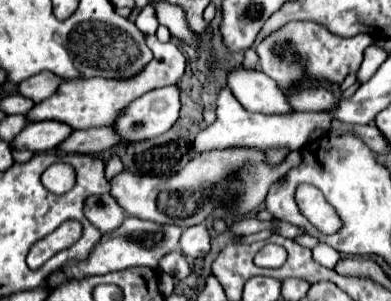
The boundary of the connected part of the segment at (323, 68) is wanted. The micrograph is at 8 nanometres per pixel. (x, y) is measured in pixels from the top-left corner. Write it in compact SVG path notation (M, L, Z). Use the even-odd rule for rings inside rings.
M289 22L257 44L259 68L283 90L291 90L305 80L341 84L347 74L355 74L359 70L363 62L363 52L367 46L373 44L373 40L375 38L367 32L351 38L339 38L331 34L325 26L313 22Z

